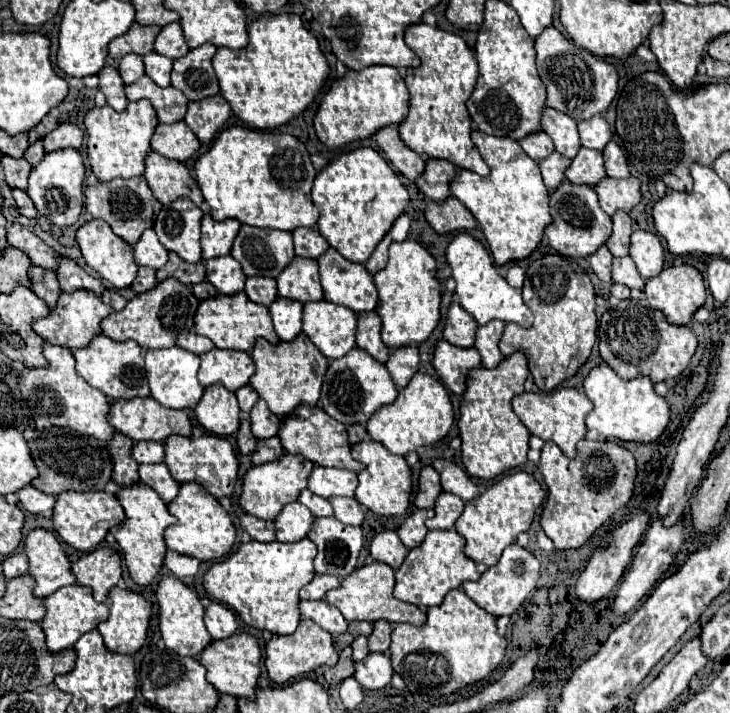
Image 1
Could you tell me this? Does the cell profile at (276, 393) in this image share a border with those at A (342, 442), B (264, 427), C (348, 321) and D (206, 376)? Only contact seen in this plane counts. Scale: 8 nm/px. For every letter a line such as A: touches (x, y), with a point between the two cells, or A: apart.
A: touches (289, 414)
B: touches (270, 409)
C: touches (315, 346)
D: touches (254, 366)

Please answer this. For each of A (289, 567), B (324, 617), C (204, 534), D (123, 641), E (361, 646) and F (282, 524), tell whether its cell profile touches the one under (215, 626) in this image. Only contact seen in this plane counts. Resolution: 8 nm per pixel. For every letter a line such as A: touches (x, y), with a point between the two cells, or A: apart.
A: touches (227, 607)
B: apart
C: apart
D: apart
E: apart
F: apart

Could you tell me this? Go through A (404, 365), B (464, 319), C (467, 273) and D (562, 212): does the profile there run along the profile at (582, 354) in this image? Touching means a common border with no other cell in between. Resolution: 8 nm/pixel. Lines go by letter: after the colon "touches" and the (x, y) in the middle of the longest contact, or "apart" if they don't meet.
A: apart
B: apart
C: touches (529, 309)
D: touches (563, 256)

